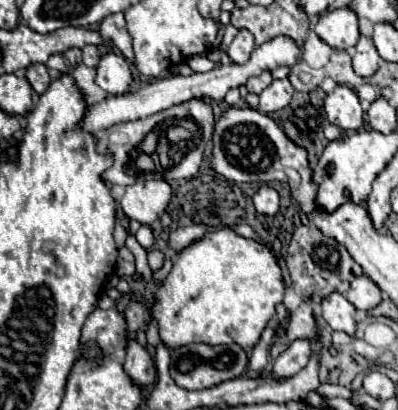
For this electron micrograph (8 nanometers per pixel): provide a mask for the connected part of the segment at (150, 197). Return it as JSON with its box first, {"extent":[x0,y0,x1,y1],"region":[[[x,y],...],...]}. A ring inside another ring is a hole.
{"extent":[120,179,172,225],"region":[[[152,179],[126,187],[120,205],[128,219],[136,219],[144,225],[150,225],[152,221],[164,215],[170,197],[172,197],[170,185],[164,179]]]}

